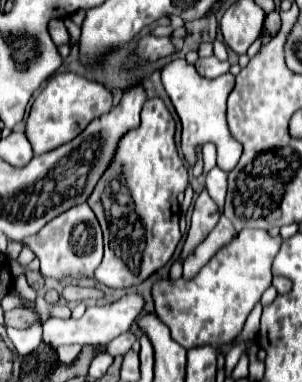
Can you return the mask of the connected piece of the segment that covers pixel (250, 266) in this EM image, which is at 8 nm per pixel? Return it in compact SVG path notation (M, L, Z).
M243 230L239 232L229 244L225 244L191 280L179 278L179 280L171 280L171 278L161 278L155 280L151 286L151 296L155 302L155 312L157 316L169 326L171 330L171 338L181 344L183 348L191 350L197 346L219 346L219 350L227 344L231 344L243 330L243 324L247 320L247 316L251 314L251 310L255 308L255 304L261 300L261 294L271 286L273 274L271 274L271 264L275 254L281 248L281 236L269 236L265 230Z

